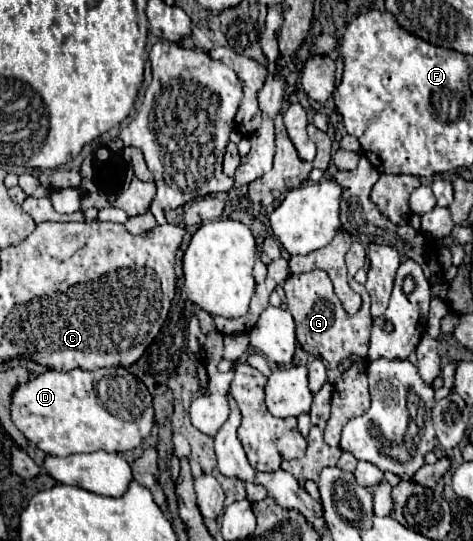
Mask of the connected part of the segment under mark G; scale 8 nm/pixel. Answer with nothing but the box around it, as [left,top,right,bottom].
[284,243,372,367]

